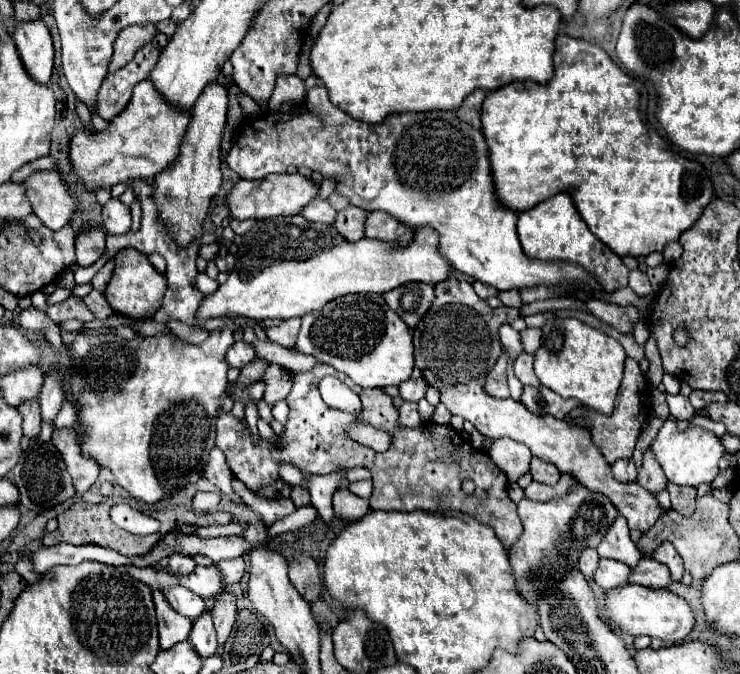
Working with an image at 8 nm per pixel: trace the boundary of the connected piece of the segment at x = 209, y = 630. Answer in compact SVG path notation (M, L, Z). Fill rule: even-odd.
M205 612L205 616L193 622L193 632L189 634L189 640L201 658L209 658L217 654L217 638L209 612Z

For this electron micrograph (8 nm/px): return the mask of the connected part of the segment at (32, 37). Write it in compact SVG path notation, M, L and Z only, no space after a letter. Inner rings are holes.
M21 22L19 30L15 30L11 36L17 46L19 58L23 60L21 64L25 66L25 72L35 82L47 84L53 72L53 42L45 22Z

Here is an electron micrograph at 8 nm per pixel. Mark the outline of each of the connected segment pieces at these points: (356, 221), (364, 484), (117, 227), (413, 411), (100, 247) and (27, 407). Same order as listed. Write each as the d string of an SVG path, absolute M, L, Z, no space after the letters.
M347 206L341 210L333 222L339 234L343 234L349 242L357 242L359 238L365 236L365 218L369 212L357 206Z
M359 480L359 482L353 482L349 484L349 490L361 498L369 498L372 494L373 484L372 480Z
M111 198L103 206L103 226L109 234L125 234L131 228L131 212L129 206L121 204L121 200Z
M403 402L399 406L399 424L405 428L417 428L423 424L423 420L419 418L415 402Z
M89 228L77 236L77 264L91 266L105 252L105 232L101 228Z
M31 400L27 404L21 404L17 408L23 416L23 436L37 438L41 432L41 414L39 414L39 402Z

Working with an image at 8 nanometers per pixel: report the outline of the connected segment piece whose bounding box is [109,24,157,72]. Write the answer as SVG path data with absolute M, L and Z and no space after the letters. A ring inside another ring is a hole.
M139 24L123 28L115 40L115 52L109 62L109 72L117 72L129 60L133 60L135 52L153 40L153 34L157 34L155 24Z

